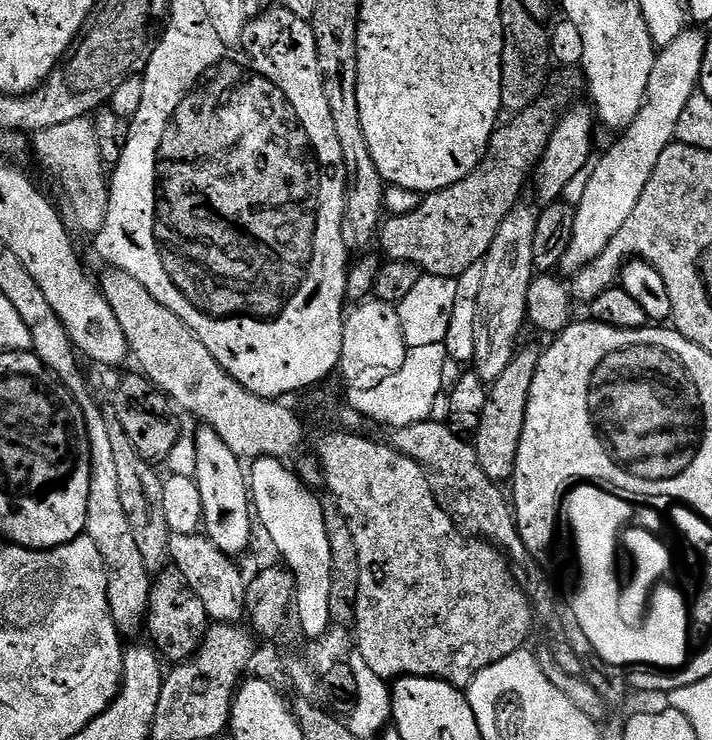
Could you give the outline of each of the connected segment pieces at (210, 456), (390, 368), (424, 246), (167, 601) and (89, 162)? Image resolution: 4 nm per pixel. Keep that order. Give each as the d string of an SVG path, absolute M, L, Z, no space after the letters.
M200 426L199 429L194 432L196 438L196 449L198 450L198 470L195 474L195 482L198 486L198 494L202 494L202 510L204 511L204 523L202 525L203 531L206 533L208 539L214 542L214 546L218 546L218 550L222 550L228 556L233 558L240 558L240 555L243 554L244 551L248 548L248 543L252 540L252 524L254 528L254 505L252 503L252 497L250 495L250 480L246 475L246 468L242 465L241 457L236 456L234 454L234 450L230 450L230 446L226 446L226 442L222 442L222 438L218 436L218 434L210 427Z
M369 298L347 313L342 334L339 375L344 375L349 389L370 390L402 369L408 350L397 305Z
M550 96L535 100L526 110L515 113L509 124L501 123L492 133L479 166L465 180L427 193L418 210L389 215L378 233L383 255L388 260L410 262L430 276L464 278L475 264L477 267L490 250L498 226L521 203L524 183L527 180L529 183L544 159L544 151L556 128L556 107L560 104L558 97Z
M169 566L152 580L152 593L148 596L146 632L152 635L151 643L165 661L188 660L202 646L209 627L206 606L202 598L198 598L198 594L190 590L190 582L186 582L182 570Z
M74 118L74 122L62 122L62 126L50 126L50 130L35 133L34 152L35 148L41 166L56 179L56 184L64 195L63 207L66 212L68 207L67 215L70 217L71 227L75 231L77 228L80 232L103 233L108 213L110 176L106 171L102 150L98 150L95 123L88 118Z

